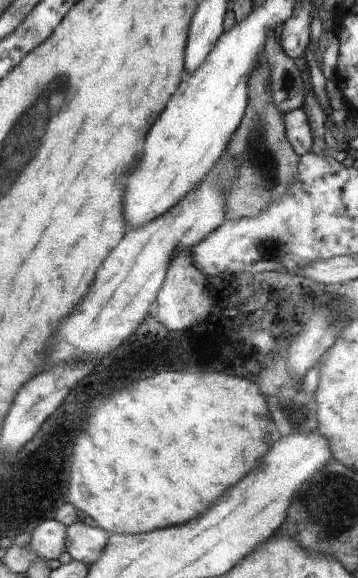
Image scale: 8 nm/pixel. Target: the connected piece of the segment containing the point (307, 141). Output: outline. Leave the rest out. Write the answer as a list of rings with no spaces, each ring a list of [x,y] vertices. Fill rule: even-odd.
[[[296,108],[296,110],[286,112],[284,120],[286,135],[297,155],[301,157],[303,154],[310,153],[314,137],[304,108]]]

